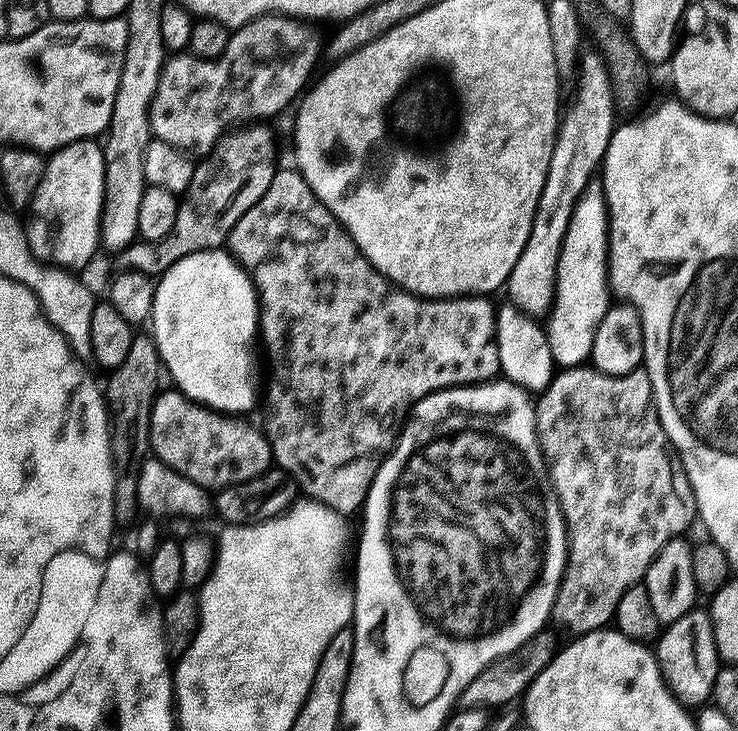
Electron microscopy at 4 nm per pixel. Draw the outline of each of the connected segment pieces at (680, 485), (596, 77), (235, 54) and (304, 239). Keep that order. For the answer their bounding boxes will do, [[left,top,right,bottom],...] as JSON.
[[536,366,698,634],[506,55,616,318],[148,14,322,154],[226,167,501,513]]

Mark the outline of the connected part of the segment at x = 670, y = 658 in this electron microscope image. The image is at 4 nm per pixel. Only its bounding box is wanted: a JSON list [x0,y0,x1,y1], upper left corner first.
[654,606,722,710]

